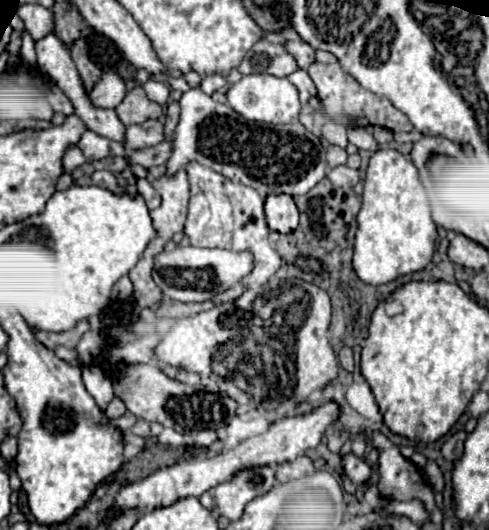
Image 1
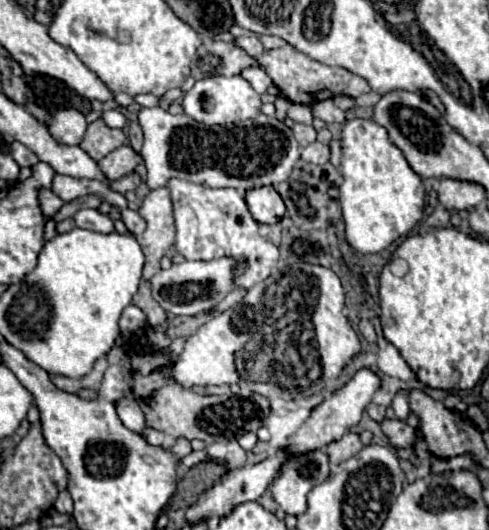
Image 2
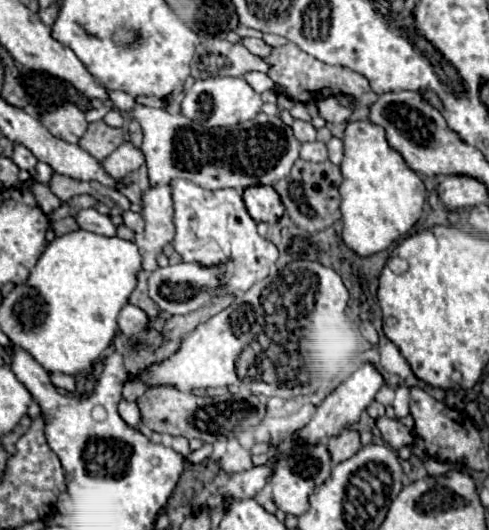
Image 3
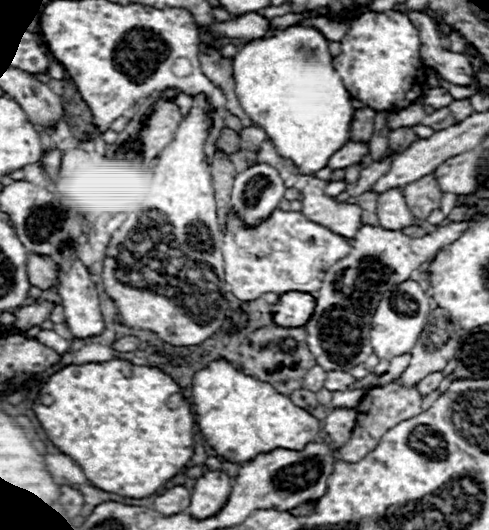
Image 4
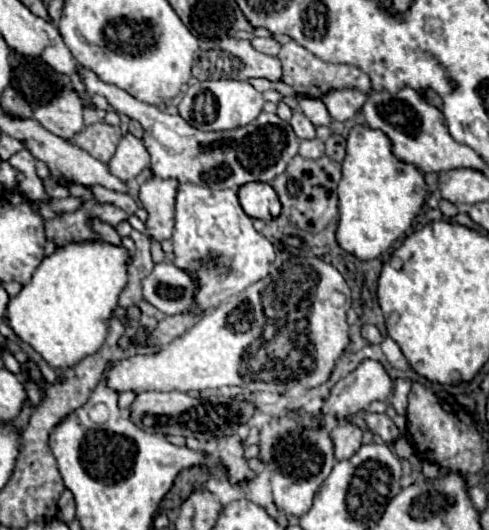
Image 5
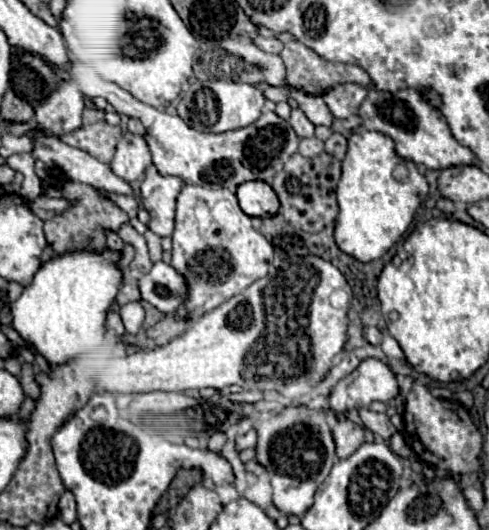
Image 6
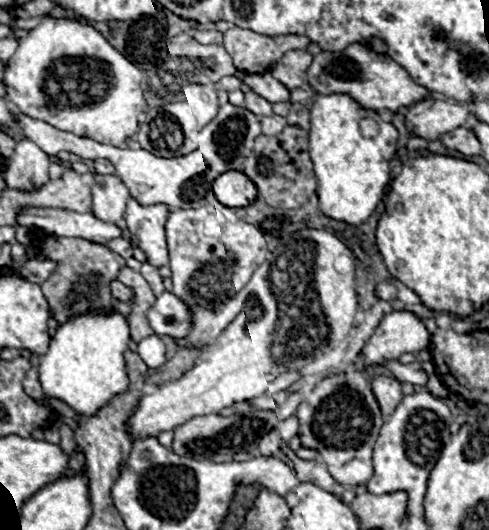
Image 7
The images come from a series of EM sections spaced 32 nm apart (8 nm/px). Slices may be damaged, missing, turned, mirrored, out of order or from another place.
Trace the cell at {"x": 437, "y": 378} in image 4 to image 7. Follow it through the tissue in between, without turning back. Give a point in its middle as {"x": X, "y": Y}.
{"x": 208, "y": 38}

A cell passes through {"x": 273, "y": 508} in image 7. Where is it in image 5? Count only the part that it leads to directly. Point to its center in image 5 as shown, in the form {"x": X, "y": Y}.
{"x": 199, "y": 514}

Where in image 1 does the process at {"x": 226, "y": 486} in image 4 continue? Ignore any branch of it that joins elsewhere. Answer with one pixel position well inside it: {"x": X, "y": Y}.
{"x": 463, "y": 252}

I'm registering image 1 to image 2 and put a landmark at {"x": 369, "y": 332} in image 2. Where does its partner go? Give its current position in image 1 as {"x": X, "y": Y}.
{"x": 348, "y": 361}

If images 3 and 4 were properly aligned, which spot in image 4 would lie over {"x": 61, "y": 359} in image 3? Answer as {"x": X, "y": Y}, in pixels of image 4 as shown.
{"x": 247, "y": 59}

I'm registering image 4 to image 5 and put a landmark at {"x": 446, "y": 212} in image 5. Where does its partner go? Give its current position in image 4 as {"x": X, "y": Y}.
{"x": 197, "y": 468}

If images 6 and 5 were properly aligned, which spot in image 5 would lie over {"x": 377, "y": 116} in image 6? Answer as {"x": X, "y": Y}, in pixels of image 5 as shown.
{"x": 377, "y": 116}

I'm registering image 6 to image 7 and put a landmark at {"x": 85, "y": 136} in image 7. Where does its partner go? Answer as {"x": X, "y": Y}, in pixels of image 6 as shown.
{"x": 126, "y": 90}

